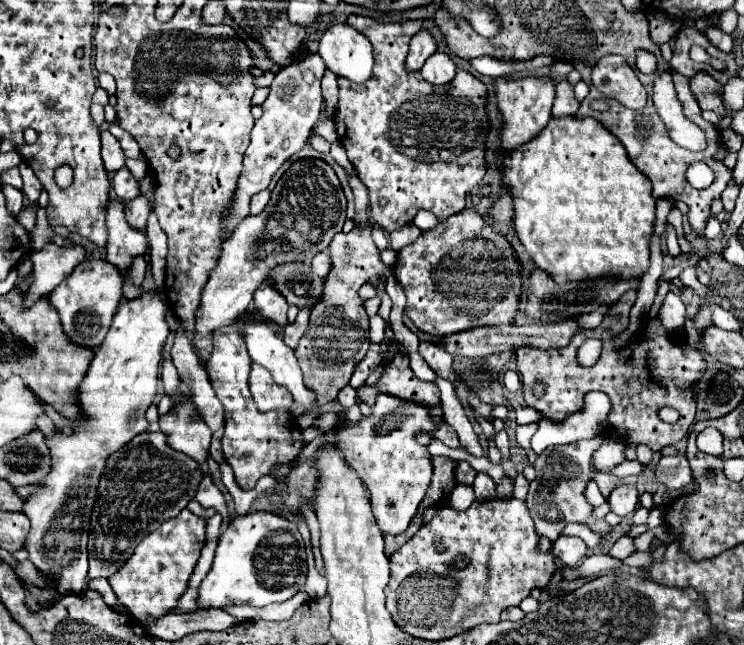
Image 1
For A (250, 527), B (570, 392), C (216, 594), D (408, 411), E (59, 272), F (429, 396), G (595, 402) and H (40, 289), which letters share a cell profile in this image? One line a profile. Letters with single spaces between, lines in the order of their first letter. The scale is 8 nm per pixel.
A C
B
D
E H
F
G

